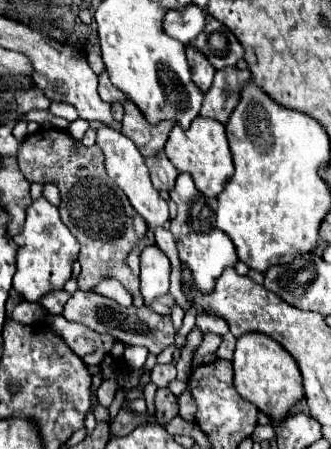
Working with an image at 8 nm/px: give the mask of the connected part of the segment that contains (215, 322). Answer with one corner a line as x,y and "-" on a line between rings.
199,314
197,316
197,326
201,328
201,332
213,332
213,334
225,334
229,332
229,326
223,318
219,316
209,316
209,314

